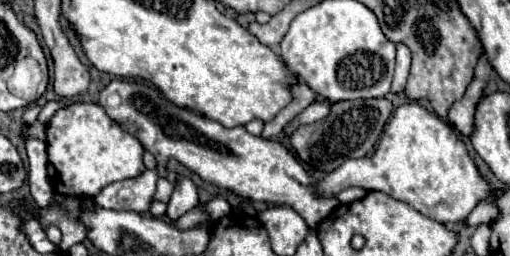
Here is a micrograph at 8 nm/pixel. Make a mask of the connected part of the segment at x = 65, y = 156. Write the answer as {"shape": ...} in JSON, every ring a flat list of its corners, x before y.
{"shape":[[69,103,47,123,47,171,53,189,65,197,95,197,105,185,143,173,143,145,111,121,101,105]]}

